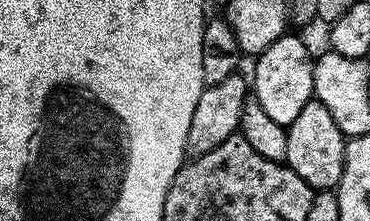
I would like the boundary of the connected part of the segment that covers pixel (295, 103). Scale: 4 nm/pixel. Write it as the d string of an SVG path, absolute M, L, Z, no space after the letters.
M285 33L269 49L265 49L254 60L255 63L255 83L253 79L253 98L277 121L277 125L288 127L305 109L305 105L312 102L315 94L313 85L313 55L307 52L307 47L292 33Z

